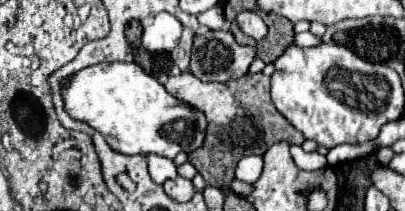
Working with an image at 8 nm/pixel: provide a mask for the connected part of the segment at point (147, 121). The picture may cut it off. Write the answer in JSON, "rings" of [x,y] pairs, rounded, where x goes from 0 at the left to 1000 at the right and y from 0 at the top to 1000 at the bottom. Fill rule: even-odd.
{"rings":[[[254,294],[200,332],[160,398],[156,474],[180,559],[210,569],[299,730],[388,730],[427,758],[442,720],[472,720],[506,673],[511,569],[501,540],[417,445],[333,294]]]}

